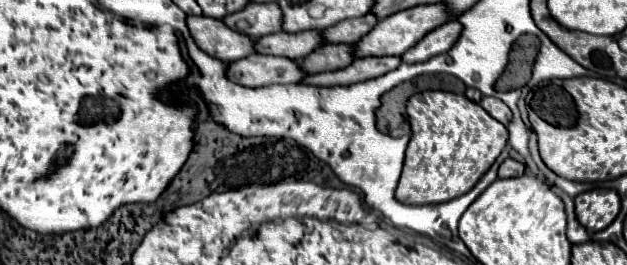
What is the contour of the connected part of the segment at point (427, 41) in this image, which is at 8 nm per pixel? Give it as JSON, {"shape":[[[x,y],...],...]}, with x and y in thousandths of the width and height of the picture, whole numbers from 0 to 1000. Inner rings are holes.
{"shape":[[[716,79],[713,94],[694,109],[691,125],[681,125],[681,140],[675,140],[675,155],[668,155],[656,192],[649,192],[643,215],[643,230],[656,230],[656,238],[668,238],[668,230],[681,230],[691,208],[700,200],[713,200],[713,185],[719,185],[726,170],[726,155],[732,147],[738,117],[738,94],[732,79]]]}

